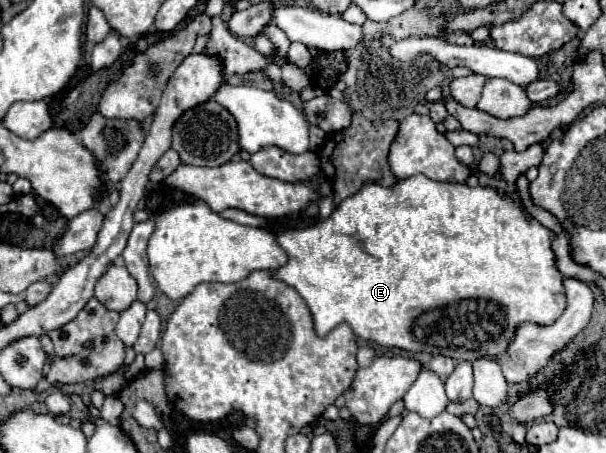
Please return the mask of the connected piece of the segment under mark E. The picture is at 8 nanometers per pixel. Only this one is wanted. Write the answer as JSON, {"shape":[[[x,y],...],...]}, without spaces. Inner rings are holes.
{"shape":[[[414,175],[398,183],[398,187],[382,187],[382,185],[366,185],[356,195],[344,199],[328,219],[306,227],[306,229],[288,229],[276,235],[280,247],[288,253],[290,261],[286,267],[276,271],[276,277],[294,287],[314,317],[314,329],[320,337],[328,335],[336,325],[348,323],[356,337],[364,341],[374,341],[382,347],[398,347],[410,353],[430,353],[430,355],[448,355],[456,361],[474,361],[480,357],[498,359],[510,347],[516,329],[522,323],[536,323],[536,325],[552,325],[566,309],[566,291],[562,287],[562,273],[556,267],[556,255],[552,251],[552,241],[556,233],[544,227],[534,217],[526,217],[524,209],[512,197],[500,195],[494,187],[468,187],[466,183],[440,183],[432,181],[424,175]]]}

